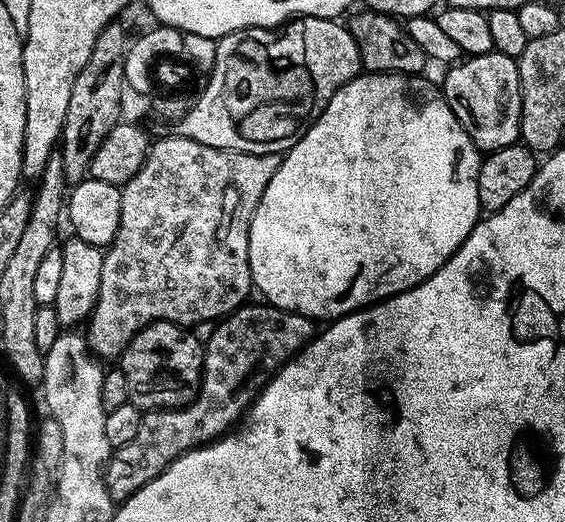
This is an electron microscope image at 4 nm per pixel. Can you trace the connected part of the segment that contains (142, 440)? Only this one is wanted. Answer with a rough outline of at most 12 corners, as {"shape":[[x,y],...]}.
{"shape":[[245,304],[211,327],[187,406],[147,411],[104,471],[112,503],[243,419],[314,337]]}

